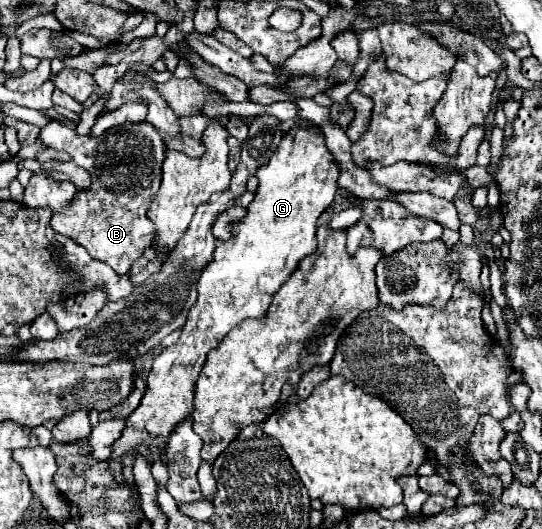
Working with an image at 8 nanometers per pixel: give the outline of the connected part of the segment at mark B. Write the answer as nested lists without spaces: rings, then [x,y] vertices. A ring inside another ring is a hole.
[[[49,119],[41,129],[41,137],[45,145],[67,151],[73,163],[91,175],[91,187],[79,191],[71,207],[53,213],[51,227],[71,237],[85,247],[91,257],[107,263],[113,271],[129,273],[131,265],[151,247],[151,219],[147,219],[147,209],[161,185],[161,165],[167,149],[163,139],[147,121],[113,127],[101,137],[77,137],[73,129],[55,119]]]

